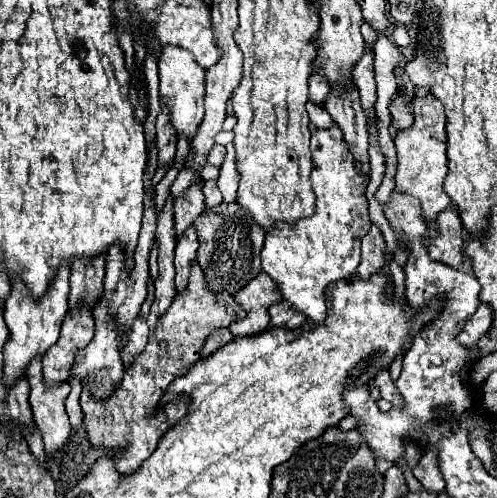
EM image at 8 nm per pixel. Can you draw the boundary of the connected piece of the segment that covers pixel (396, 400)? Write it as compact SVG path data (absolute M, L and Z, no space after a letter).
M389 370L379 372L379 376L375 378L375 386L379 389L381 398L387 400L387 402L391 402L393 408L403 408L403 398L397 392L397 388L393 380L391 380L391 376L389 376Z

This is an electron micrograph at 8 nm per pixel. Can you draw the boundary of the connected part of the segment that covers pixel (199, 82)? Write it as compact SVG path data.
M165 46L159 54L159 96L171 108L171 122L177 132L185 132L187 138L195 132L203 118L203 98L205 98L205 68L195 62L195 56L179 46Z

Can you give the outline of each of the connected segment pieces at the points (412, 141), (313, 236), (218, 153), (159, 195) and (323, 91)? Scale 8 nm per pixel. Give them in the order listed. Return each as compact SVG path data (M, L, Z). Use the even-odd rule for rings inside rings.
M435 96L425 98L413 98L413 124L411 128L405 128L397 132L395 136L395 148L397 148L397 174L395 174L395 186L399 192L407 192L421 200L423 216L425 220L435 220L435 216L451 206L449 196L443 190L443 180L447 176L447 138L445 138L445 112L443 104Z
M337 124L331 128L317 128L311 134L311 154L313 154L313 168L311 168L311 182L315 192L315 212L309 218L299 218L295 224L275 222L273 228L265 234L265 244L261 250L261 264L263 270L275 280L277 288L281 290L283 298L291 302L299 312L309 316L311 322L323 322L327 316L327 307L323 290L327 284L343 278L351 278L359 266L359 240L371 228L369 214L367 214L367 200L365 188L369 178L363 176L357 168L357 160L351 154L349 144L343 140L343 132Z
M215 144L215 146L209 150L209 154L207 154L207 162L219 168L219 166L223 164L223 160L225 160L225 146Z
M173 166L164 178L155 186L155 207L157 213L162 208L167 196L169 196L169 189L174 180L176 179L177 175L179 174L181 168L179 166Z
M313 70L313 74L309 76L309 98L317 104L323 104L327 94L329 94L329 86L327 86L327 78L321 76L317 70Z

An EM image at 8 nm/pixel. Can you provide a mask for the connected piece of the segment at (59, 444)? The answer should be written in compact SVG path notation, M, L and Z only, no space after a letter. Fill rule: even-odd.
M35 356L31 364L25 370L25 378L31 384L31 396L29 404L33 410L35 424L39 426L43 440L45 440L45 452L55 452L63 448L69 440L71 424L69 416L65 412L65 398L71 390L69 382L61 382L57 386L47 386L43 382L41 372L41 356Z

